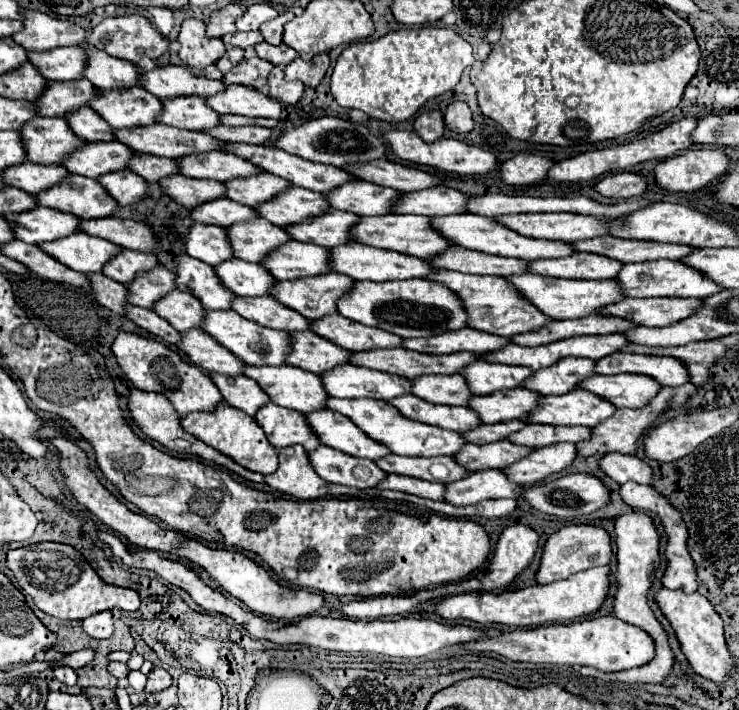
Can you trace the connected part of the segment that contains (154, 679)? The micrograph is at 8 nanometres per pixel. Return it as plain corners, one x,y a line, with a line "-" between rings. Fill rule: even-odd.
154,668
148,674
148,682
146,682
144,692
158,692
158,690
164,690
168,686
172,686
172,676
164,668

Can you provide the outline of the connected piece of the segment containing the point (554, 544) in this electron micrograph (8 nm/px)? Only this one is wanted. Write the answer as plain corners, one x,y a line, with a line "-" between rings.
578,524
578,526
564,526
558,532
554,532
542,550
540,566
536,570
536,582
538,584
552,584
556,580
568,578
576,572
594,568
594,566
606,566
612,558
612,546
610,536
604,528
590,526
590,524

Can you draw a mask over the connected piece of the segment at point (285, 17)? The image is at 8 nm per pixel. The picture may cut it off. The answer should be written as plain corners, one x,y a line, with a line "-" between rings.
288,10
288,12
284,12
284,14
280,14
278,18
274,18
274,20
270,20
270,22
264,22
262,26
260,26
260,32
262,32
262,36
264,36
264,40
266,42
270,42
270,44
282,44
282,28
284,28
284,24
288,22
288,20
292,20
294,18
294,12
292,10

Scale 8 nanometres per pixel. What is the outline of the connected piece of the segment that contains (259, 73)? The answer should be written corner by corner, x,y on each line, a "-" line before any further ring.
258,56
244,58
238,66
234,66
234,70
230,70
230,74
224,76
224,82
226,84
242,84
242,86
260,90
266,86
266,78
272,68
274,68
274,64
260,60

